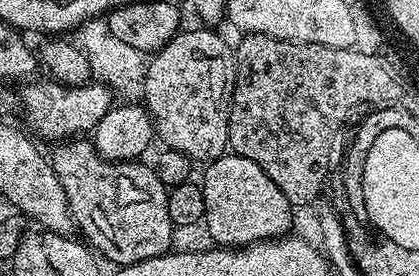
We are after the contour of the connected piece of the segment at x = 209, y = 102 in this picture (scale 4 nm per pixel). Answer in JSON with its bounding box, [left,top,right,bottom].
[143,29,237,165]

